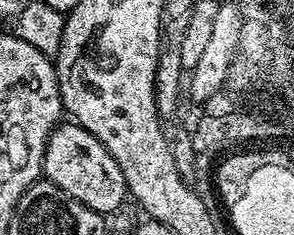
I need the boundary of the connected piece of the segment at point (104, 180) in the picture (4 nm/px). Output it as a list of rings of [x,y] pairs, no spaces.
[[[61,122],[48,135],[42,176],[58,186],[58,190],[82,202],[82,206],[101,214],[114,211],[123,202],[124,196],[129,195],[122,170],[118,162],[114,162],[110,150],[106,150],[106,146],[102,146],[94,134],[75,122]]]

